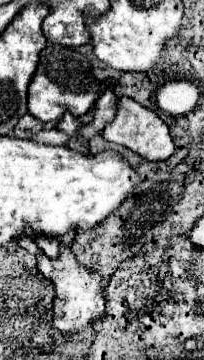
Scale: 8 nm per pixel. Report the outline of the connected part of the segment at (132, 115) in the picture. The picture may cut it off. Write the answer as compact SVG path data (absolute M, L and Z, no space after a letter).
M126 96L118 100L118 112L116 112L114 120L110 124L106 124L106 128L102 130L102 136L104 136L104 140L120 144L120 146L140 154L142 158L146 158L150 162L166 160L176 150L176 146L174 146L174 142L170 138L168 126L152 110L140 106L138 102L134 102L132 98L126 98Z

